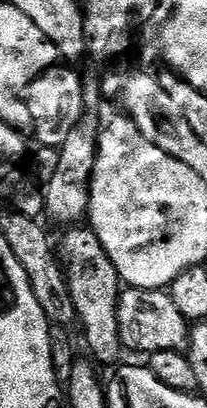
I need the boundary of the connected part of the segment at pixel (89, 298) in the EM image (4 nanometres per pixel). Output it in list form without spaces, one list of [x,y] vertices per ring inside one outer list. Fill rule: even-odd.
[[[71,226],[64,232],[67,233],[63,236],[63,248],[61,244],[61,260],[65,265],[67,285],[69,294],[73,298],[77,324],[83,327],[87,348],[92,352],[90,355],[100,365],[111,364],[118,358],[119,352],[124,351],[117,326],[117,306],[121,291],[119,272],[91,227]]]

